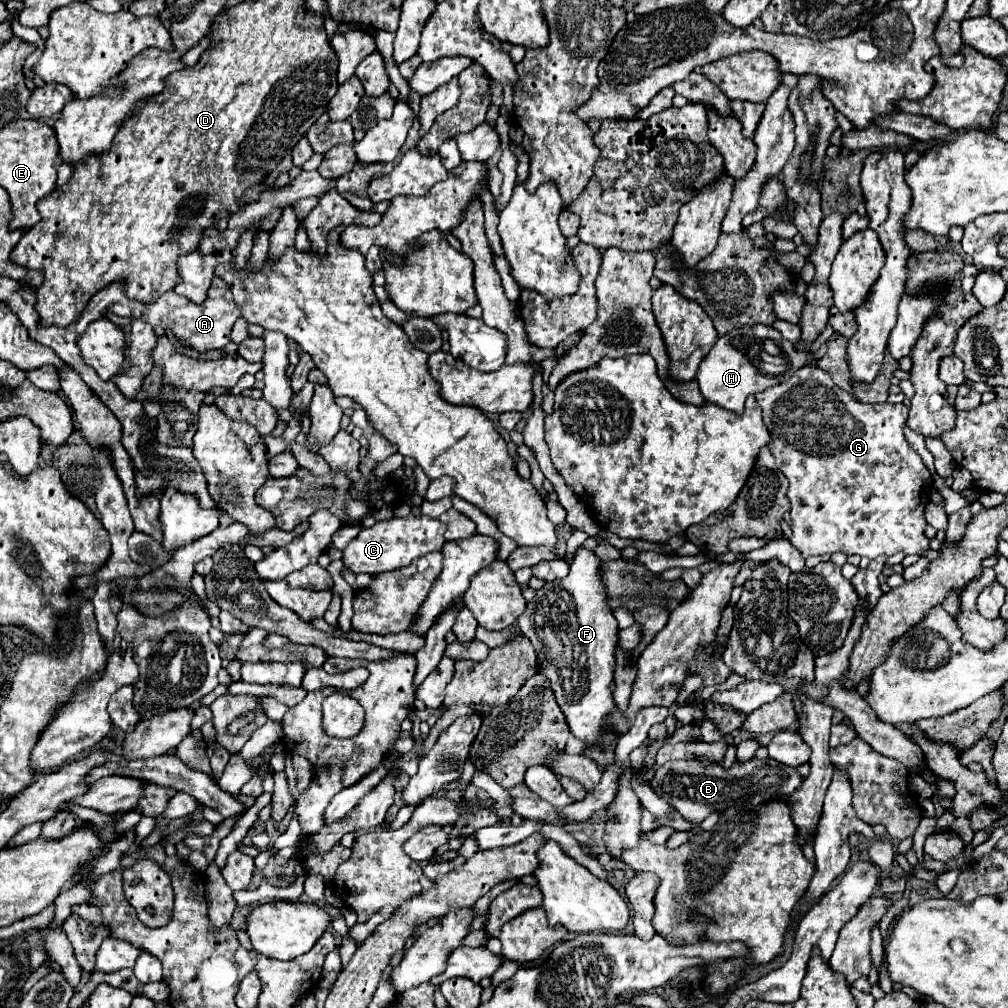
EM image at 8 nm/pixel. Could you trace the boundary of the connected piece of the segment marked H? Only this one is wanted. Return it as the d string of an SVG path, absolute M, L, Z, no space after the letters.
M746 326L746 328L740 328L740 330L732 330L732 334L726 334L722 338L718 338L718 342L712 346L712 350L708 352L708 356L700 362L698 366L698 372L696 372L696 382L700 386L700 392L702 396L710 402L710 404L716 404L716 406L722 406L730 412L736 412L740 414L744 410L744 402L750 394L756 394L756 392L762 392L774 384L780 384L782 378L780 376L768 376L768 374L762 374L748 358L748 350L750 350L750 340L774 340L782 354L788 356L788 370L794 372L806 364L812 364L816 360L820 360L826 352L826 346L822 346L820 350L816 352L808 352L808 356L804 352L792 352L796 350L796 346L792 346L792 342L784 340L782 334L770 326Z

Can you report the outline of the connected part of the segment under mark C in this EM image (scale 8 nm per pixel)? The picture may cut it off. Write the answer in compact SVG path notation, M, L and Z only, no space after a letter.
M408 514L406 518L390 518L384 522L376 522L370 528L362 528L362 532L346 546L342 562L348 566L354 574L366 572L366 574L380 574L388 570L396 570L402 566L408 566L412 560L442 550L444 546L444 532L446 526L440 520L434 520L430 516L414 516Z

